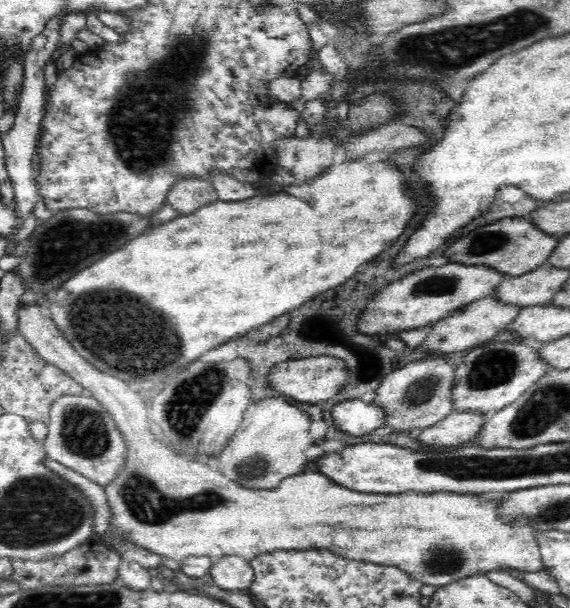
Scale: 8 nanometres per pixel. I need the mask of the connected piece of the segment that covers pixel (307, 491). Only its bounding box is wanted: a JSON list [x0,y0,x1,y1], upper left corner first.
[17,304,544,587]

